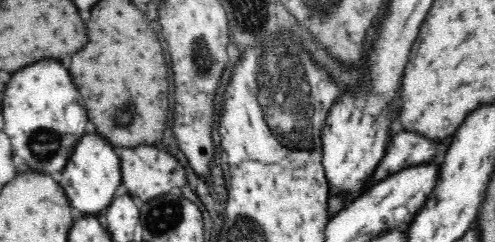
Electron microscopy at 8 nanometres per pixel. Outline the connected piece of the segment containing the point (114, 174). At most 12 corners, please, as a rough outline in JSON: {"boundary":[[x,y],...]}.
{"boundary":[[84,135],[60,175],[74,209],[96,215],[122,184],[120,159]]}

